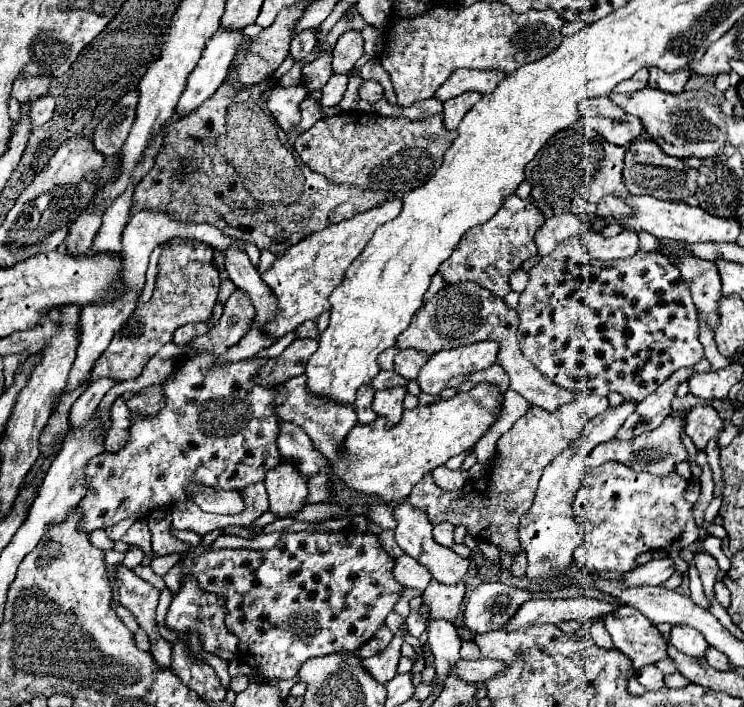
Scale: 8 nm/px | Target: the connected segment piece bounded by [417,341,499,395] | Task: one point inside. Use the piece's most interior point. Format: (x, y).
(443, 366)

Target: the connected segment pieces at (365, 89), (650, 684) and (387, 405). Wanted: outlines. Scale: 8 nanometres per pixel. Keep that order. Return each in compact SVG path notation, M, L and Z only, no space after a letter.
M365 81L361 91L359 91L359 97L369 101L369 103L377 103L377 101L385 99L385 93L383 93L383 89L381 89L381 85L377 81Z
M647 665L647 667L643 667L643 669L639 669L637 673L635 673L635 677L637 677L637 681L645 687L645 689L649 689L649 691L653 691L653 689L659 689L661 685L663 685L663 673L661 673L661 669L657 667L657 665Z
M389 387L375 393L373 409L379 415L385 415L389 423L397 423L403 415L403 399L407 395L405 387Z

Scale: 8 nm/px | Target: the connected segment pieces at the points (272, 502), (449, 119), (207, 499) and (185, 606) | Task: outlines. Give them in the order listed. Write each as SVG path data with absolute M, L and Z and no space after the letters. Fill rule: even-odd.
M281 461L281 467L275 467L265 475L265 487L269 493L269 511L279 519L293 517L305 507L307 499L307 483L293 471L291 463Z
M463 93L443 103L443 125L445 129L457 129L465 113L481 99L481 93Z
M189 487L193 503L197 503L207 513L243 513L245 501L239 491L223 491L211 487Z
M189 573L185 575L185 579L181 581L181 587L177 591L177 595L173 597L173 603L169 607L167 613L167 627L173 631L187 631L187 633L195 633L201 641L201 647L205 653L217 655L221 659L235 659L239 655L239 639L235 633L231 633L225 625L225 617L227 617L227 607L225 607L225 599L217 593L209 593L205 591L199 581Z

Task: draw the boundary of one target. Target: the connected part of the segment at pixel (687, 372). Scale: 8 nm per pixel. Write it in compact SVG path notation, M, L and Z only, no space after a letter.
M693 367L675 371L661 387L657 387L653 395L637 403L635 411L629 415L629 419L623 423L623 427L615 437L619 437L621 441L629 441L641 433L657 429L663 423L663 419L671 413L671 401L675 399L679 385L687 381L691 375L693 375Z

